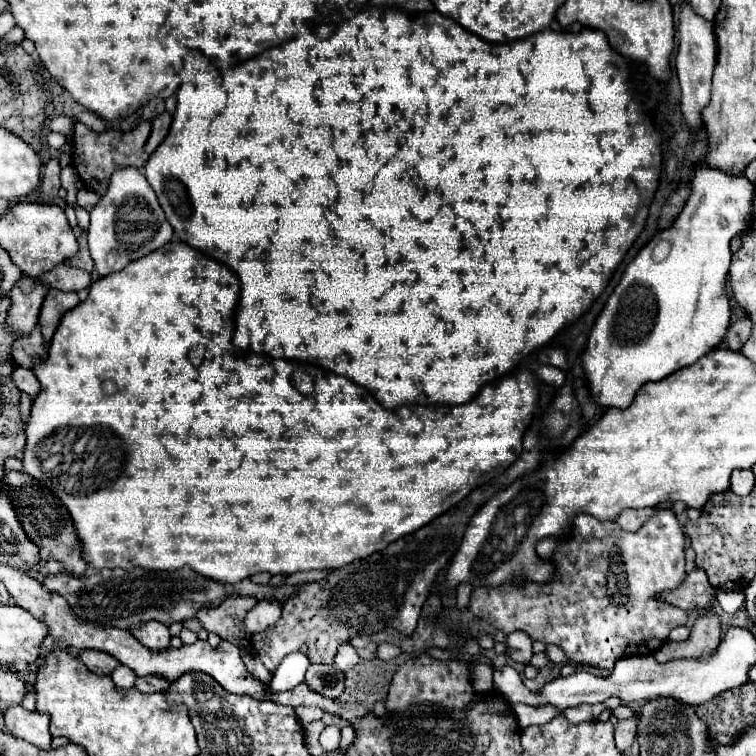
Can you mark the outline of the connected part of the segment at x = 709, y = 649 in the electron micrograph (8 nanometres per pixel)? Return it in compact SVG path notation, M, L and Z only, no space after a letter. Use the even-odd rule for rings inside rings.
M709 609L697 617L695 627L691 629L691 635L687 641L683 641L683 643L667 641L653 655L661 663L667 663L669 659L701 657L701 655L713 653L717 649L719 641L721 641L721 621L719 621L719 615Z

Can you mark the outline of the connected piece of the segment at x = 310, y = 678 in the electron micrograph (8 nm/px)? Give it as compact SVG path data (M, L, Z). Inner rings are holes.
M311 665L305 681L309 683L311 689L317 689L317 693L325 695L325 697L333 697L337 699L343 691L345 691L345 673L339 671L333 665Z

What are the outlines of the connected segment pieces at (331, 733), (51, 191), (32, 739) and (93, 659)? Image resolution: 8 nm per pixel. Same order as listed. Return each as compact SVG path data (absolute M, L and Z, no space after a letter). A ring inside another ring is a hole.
M329 725L329 727L323 729L319 743L321 743L321 747L323 747L325 751L335 751L337 745L339 745L339 739L341 739L339 729L337 729L335 725Z
M51 159L45 165L43 183L41 183L41 189L39 189L39 203L53 203L53 199L57 197L57 191L61 187L59 173L61 173L61 167L59 167L57 159Z
M11 705L5 711L5 727L7 731L23 739L39 749L51 749L51 733L49 733L49 715L27 711L21 705Z
M79 651L79 661L85 663L85 667L95 673L95 675L109 675L119 663L115 657L109 657L107 653L101 651Z

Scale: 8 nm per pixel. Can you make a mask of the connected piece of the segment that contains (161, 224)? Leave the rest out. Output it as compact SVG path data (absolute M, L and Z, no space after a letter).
M133 167L117 169L109 181L107 193L91 209L89 251L99 277L121 271L127 263L161 249L171 239L173 227L167 223L155 191L147 183L145 175Z

